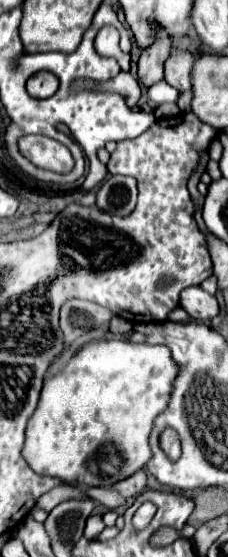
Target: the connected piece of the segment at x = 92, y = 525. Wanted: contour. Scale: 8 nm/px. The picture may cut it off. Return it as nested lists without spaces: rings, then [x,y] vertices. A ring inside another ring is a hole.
[[[90,515],[88,517],[88,521],[86,521],[86,531],[84,531],[84,537],[86,539],[96,539],[100,533],[102,533],[102,529],[104,529],[106,525],[104,525],[104,521],[102,521],[102,517],[100,515]]]

